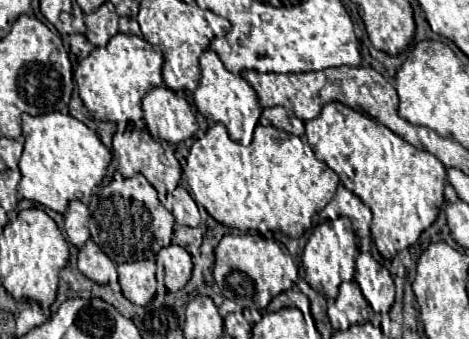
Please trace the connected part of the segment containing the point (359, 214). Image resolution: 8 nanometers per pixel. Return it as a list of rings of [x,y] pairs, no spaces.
[[[343,185],[337,187],[335,197],[325,205],[321,211],[323,219],[337,219],[337,217],[349,217],[353,231],[357,237],[369,237],[369,225],[371,225],[371,209],[351,191],[347,191]]]

